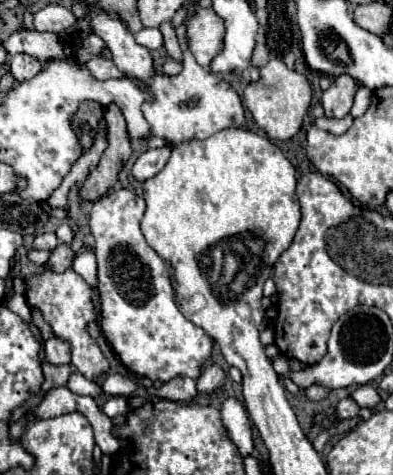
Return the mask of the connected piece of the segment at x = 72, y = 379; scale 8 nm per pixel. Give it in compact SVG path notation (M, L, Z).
M77 371L69 375L67 389L77 393L77 395L87 395L87 397L93 397L93 399L97 399L101 395L101 387L95 381L89 381L89 379L81 377L81 373L77 373Z

